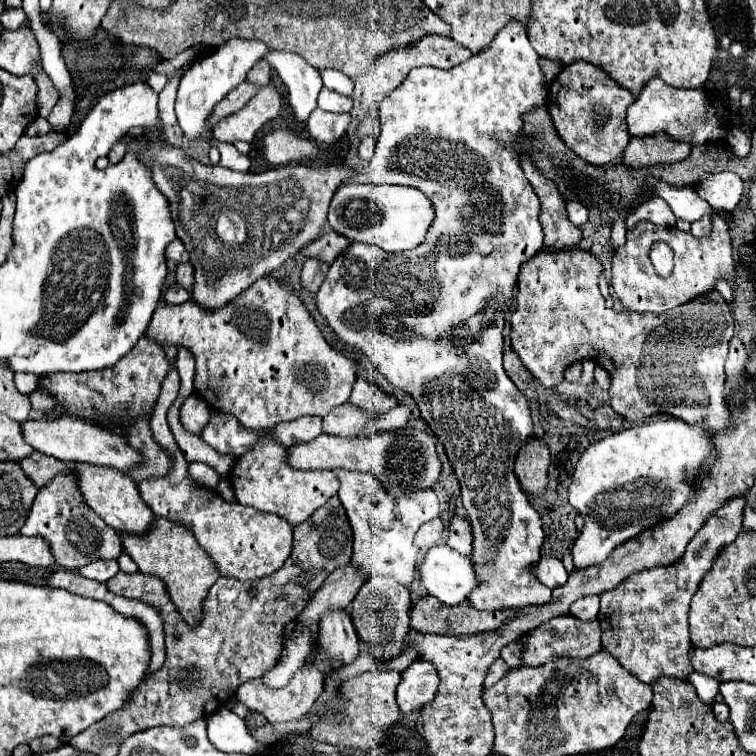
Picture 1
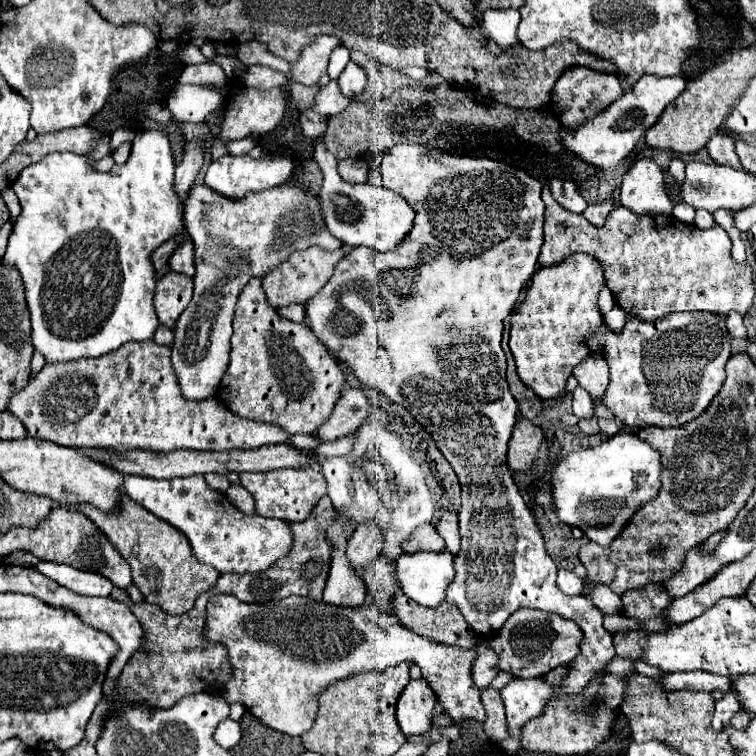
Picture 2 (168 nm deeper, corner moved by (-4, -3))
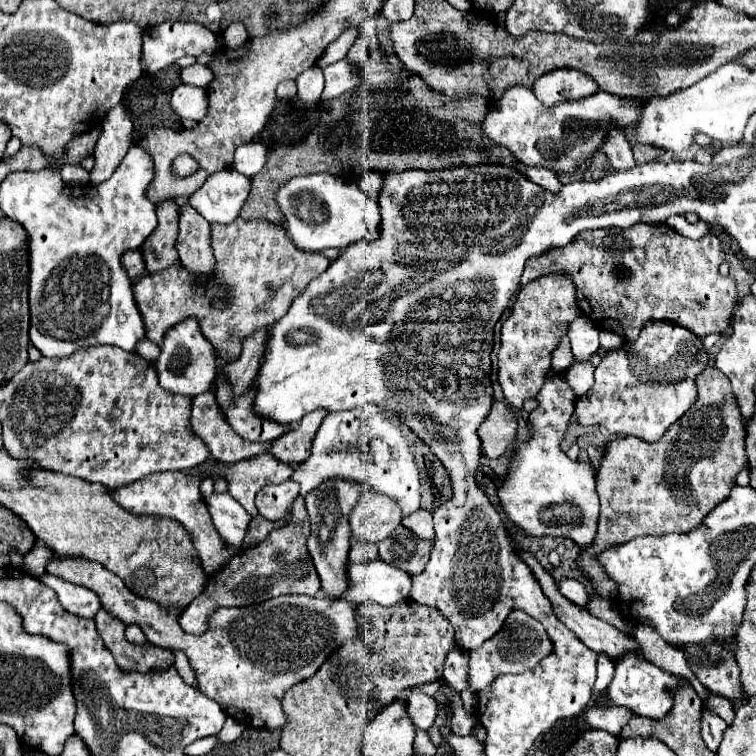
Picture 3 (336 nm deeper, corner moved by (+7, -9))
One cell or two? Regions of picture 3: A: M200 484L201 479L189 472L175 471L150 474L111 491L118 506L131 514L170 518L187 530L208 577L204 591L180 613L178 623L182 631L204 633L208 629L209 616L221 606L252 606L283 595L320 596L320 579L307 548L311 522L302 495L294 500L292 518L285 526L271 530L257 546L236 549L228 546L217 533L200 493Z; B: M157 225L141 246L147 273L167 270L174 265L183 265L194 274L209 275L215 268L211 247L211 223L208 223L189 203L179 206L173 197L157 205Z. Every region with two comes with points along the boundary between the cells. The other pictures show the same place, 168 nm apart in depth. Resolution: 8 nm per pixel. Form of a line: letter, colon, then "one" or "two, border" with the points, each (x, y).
A: two, border (240, 549), (219, 569), (208, 576)
B: two, border (181, 206), (175, 241), (175, 249), (181, 264)

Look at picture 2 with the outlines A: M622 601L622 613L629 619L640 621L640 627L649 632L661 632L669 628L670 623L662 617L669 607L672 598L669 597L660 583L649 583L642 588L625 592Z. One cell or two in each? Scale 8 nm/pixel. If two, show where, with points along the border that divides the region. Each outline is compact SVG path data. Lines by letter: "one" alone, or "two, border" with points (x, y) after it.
A: one

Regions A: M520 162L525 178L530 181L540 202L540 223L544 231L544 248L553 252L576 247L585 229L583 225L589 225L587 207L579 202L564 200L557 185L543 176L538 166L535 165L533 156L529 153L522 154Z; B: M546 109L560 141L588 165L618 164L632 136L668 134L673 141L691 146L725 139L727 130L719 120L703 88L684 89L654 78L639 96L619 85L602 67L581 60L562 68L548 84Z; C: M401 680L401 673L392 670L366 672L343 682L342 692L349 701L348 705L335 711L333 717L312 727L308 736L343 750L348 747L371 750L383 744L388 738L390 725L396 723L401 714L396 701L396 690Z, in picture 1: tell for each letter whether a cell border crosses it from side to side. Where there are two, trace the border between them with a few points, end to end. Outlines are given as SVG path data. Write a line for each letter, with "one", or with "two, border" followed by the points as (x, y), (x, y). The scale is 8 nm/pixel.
A: two, border (566, 200), (565, 208), (568, 218), (582, 229)
B: two, border (636, 96), (634, 102), (626, 110), (625, 118), (628, 132), (632, 135)
C: one

